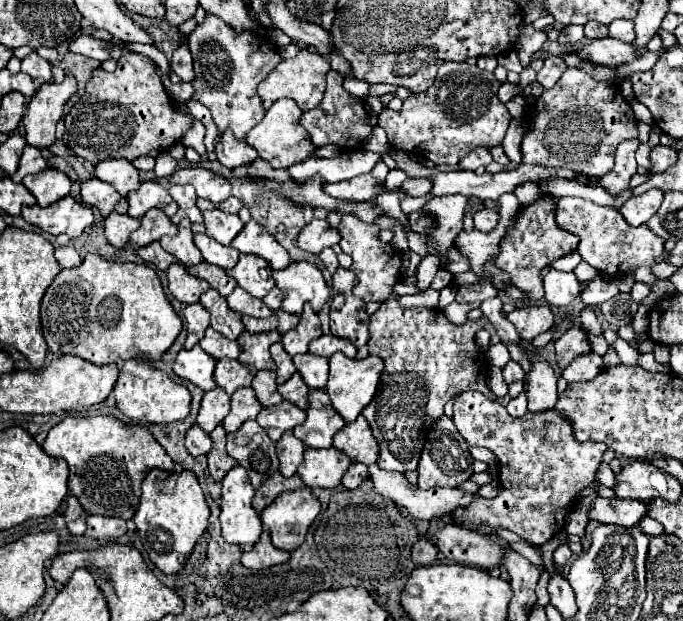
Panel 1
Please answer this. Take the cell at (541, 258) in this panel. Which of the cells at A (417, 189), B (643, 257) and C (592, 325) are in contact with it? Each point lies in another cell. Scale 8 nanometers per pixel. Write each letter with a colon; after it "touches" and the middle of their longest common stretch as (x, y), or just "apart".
A: apart
B: touches (564, 229)
C: apart

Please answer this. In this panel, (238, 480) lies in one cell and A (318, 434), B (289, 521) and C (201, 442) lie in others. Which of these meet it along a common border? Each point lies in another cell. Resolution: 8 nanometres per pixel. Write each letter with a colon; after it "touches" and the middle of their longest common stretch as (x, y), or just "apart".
A: apart
B: touches (261, 521)
C: apart

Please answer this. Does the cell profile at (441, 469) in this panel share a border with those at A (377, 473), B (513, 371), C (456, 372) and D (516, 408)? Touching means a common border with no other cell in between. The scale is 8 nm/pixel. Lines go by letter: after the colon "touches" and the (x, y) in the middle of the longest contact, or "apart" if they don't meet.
A: touches (435, 486)
B: apart
C: touches (425, 440)
D: apart

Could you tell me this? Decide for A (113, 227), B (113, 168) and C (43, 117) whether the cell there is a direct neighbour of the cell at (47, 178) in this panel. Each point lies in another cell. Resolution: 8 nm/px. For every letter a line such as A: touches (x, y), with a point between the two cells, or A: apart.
A: apart
B: apart
C: apart

